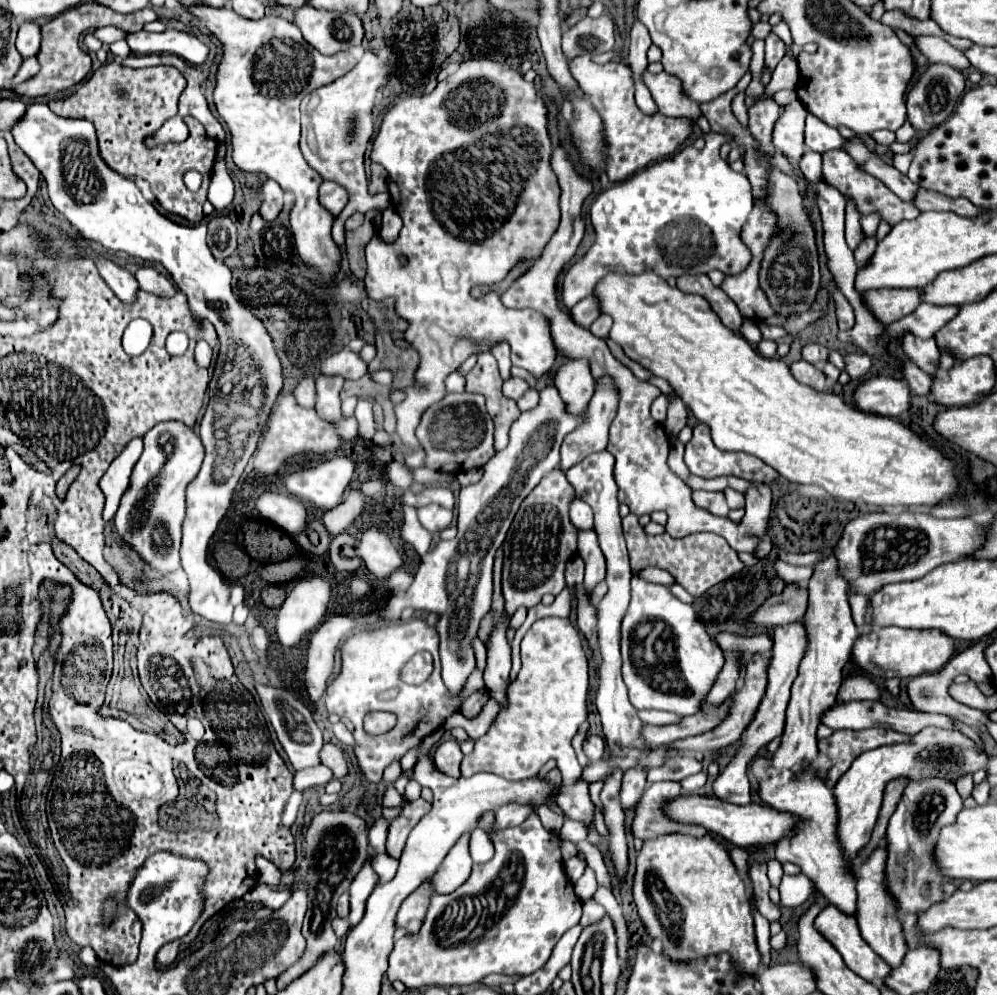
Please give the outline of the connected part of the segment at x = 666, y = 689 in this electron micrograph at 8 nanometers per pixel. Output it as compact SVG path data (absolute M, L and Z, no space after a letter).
M643 578L631 580L631 604L621 626L621 654L623 654L623 680L629 688L629 700L637 710L667 710L679 716L695 714L713 686L721 666L723 650L705 632L693 606L683 604L669 592L667 586L651 584Z

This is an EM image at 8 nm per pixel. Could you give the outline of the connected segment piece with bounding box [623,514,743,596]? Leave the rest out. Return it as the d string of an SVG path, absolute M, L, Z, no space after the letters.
M629 514L627 518L623 518L623 534L625 534L629 558L631 558L633 576L639 576L639 572L649 566L663 568L671 572L677 584L681 584L693 596L705 594L711 586L731 578L743 568L743 562L739 560L737 552L731 550L731 546L727 546L727 540L711 532L689 534L687 538L671 538L667 532L659 536L651 536L651 534L645 534L637 516Z

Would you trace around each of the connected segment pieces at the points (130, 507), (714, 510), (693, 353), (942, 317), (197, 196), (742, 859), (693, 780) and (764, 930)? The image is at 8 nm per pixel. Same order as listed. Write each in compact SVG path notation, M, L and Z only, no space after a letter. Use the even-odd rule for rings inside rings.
M175 420L155 424L143 440L145 450L139 462L135 464L129 488L121 498L121 506L115 514L115 530L125 542L129 542L141 554L143 560L151 564L151 570L155 570L157 576L165 576L167 572L175 572L181 566L179 546L181 522L185 518L185 488L197 476L205 452L201 438L195 434L195 430ZM155 528L157 544L153 542Z
M695 490L693 492L693 502L701 508L707 508L711 514L717 514L717 516L727 516L727 512L729 512L729 506L723 498L723 492Z
M651 270L641 276L607 274L593 294L599 298L601 312L613 318L611 340L615 340L631 360L639 362L655 376L669 380L687 408L703 424L711 426L711 436L719 450L753 454L773 466L789 482L817 484L837 500L861 500L879 508L935 506L959 494L959 478L955 476L957 464L951 458L893 418L857 410L837 394L799 384L783 360L759 356L741 334L725 328L701 296L671 288Z
M921 302L915 312L889 324L887 330L891 336L899 340L907 330L913 332L915 336L931 338L939 328L943 328L951 318L955 318L955 312L959 312L957 306L927 306Z
M113 60L97 68L75 94L49 102L49 108L57 116L83 118L93 122L99 142L99 154L111 170L127 178L139 176L147 180L161 208L165 208L171 214L183 216L191 224L199 224L203 220L201 208L203 202L207 200L207 188L211 182L211 172L219 144L207 136L203 124L195 118L189 118L189 138L185 142L171 144L171 148L147 148L143 144L145 138L157 132L167 118L177 114L177 100L185 90L181 88L181 84L185 84L185 78L175 68L155 66L155 68L132 69L125 68L117 60ZM187 170L197 170L203 174L205 182L199 192L189 192L185 188L183 174Z
M731 848L729 852L731 852L731 860L733 860L735 868L741 872L745 884L749 886L749 890L753 890L753 884L751 884L751 878L749 878L749 862L747 862L749 854L747 854L747 850L743 850L743 848Z
M703 772L695 774L695 776L689 776L685 780L681 780L681 786L683 786L683 792L693 792L693 790L699 790L703 784L705 784L707 776Z
M757 908L753 910L753 916L755 916L755 932L757 932L757 946L759 946L759 952L761 952L761 958L763 958L763 966L769 964L769 922L767 918L763 918Z

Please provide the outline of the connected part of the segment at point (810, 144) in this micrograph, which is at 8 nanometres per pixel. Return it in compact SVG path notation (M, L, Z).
M813 114L807 116L807 122L805 122L805 148L807 150L823 154L831 148L841 148L843 142L845 138L835 128L823 124Z

